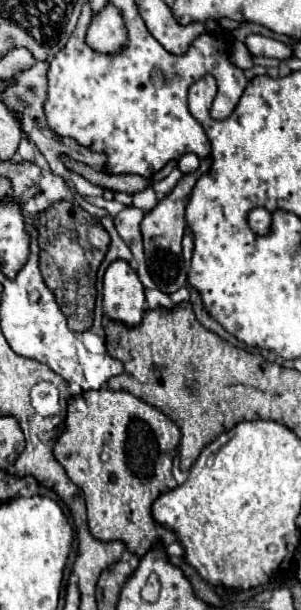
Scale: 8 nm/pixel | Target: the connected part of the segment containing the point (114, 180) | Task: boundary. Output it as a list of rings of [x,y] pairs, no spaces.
[[[64,159],[66,169],[70,169],[72,173],[82,175],[84,179],[88,179],[92,185],[98,185],[102,189],[108,191],[122,191],[122,193],[138,193],[144,191],[148,185],[152,185],[152,179],[140,177],[140,175],[106,175],[104,171],[94,171],[92,167],[86,167],[84,163],[72,161],[72,159]]]

